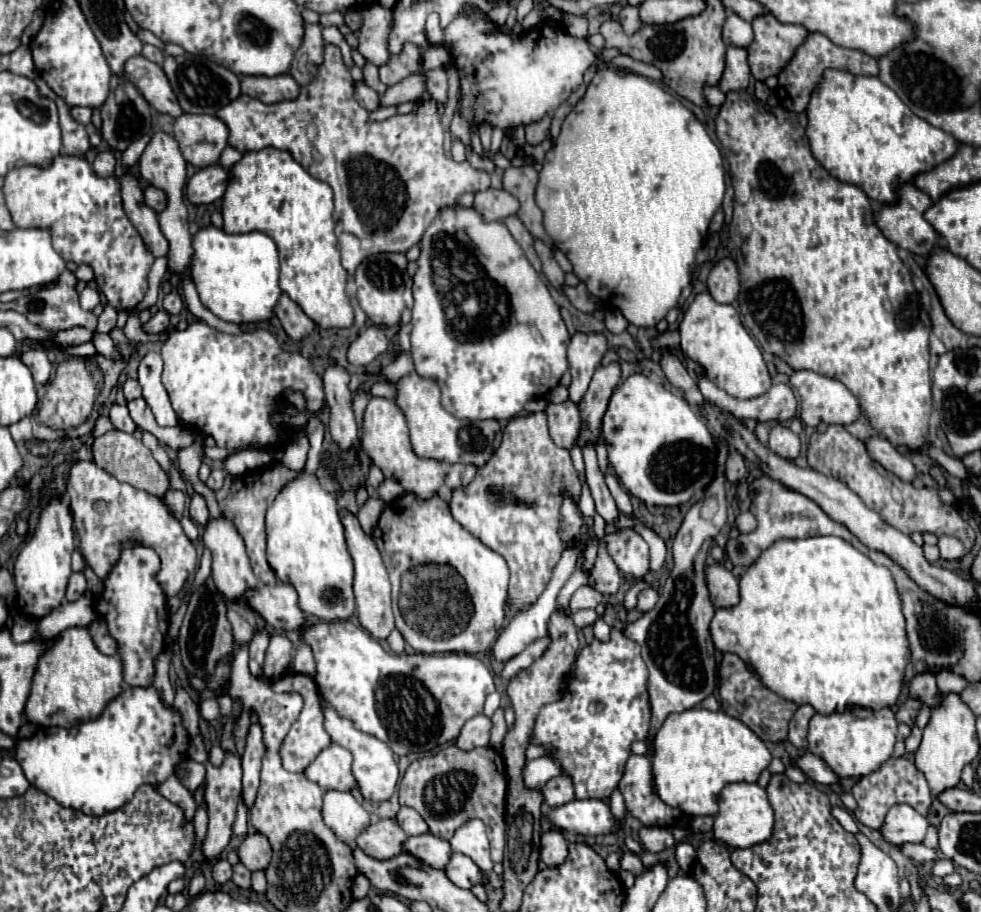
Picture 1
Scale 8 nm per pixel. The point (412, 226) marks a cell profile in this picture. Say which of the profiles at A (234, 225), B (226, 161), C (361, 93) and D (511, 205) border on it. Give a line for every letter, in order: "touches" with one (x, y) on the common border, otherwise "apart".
A: touches (301, 165)
B: touches (235, 148)
C: touches (357, 100)
D: touches (483, 190)

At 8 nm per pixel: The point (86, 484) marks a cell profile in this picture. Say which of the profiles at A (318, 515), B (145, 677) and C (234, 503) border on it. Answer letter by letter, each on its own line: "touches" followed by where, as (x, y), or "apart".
A: apart
B: touches (156, 571)
C: apart

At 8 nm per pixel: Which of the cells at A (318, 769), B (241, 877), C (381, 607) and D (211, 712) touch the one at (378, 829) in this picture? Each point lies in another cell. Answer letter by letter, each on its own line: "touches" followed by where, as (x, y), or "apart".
A: apart
B: apart
C: apart
D: apart

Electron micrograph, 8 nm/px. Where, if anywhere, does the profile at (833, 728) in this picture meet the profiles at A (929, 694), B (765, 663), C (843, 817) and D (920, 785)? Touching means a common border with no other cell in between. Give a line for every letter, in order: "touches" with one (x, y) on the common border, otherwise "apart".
A: apart
B: touches (853, 705)
C: apart
D: touches (876, 769)

